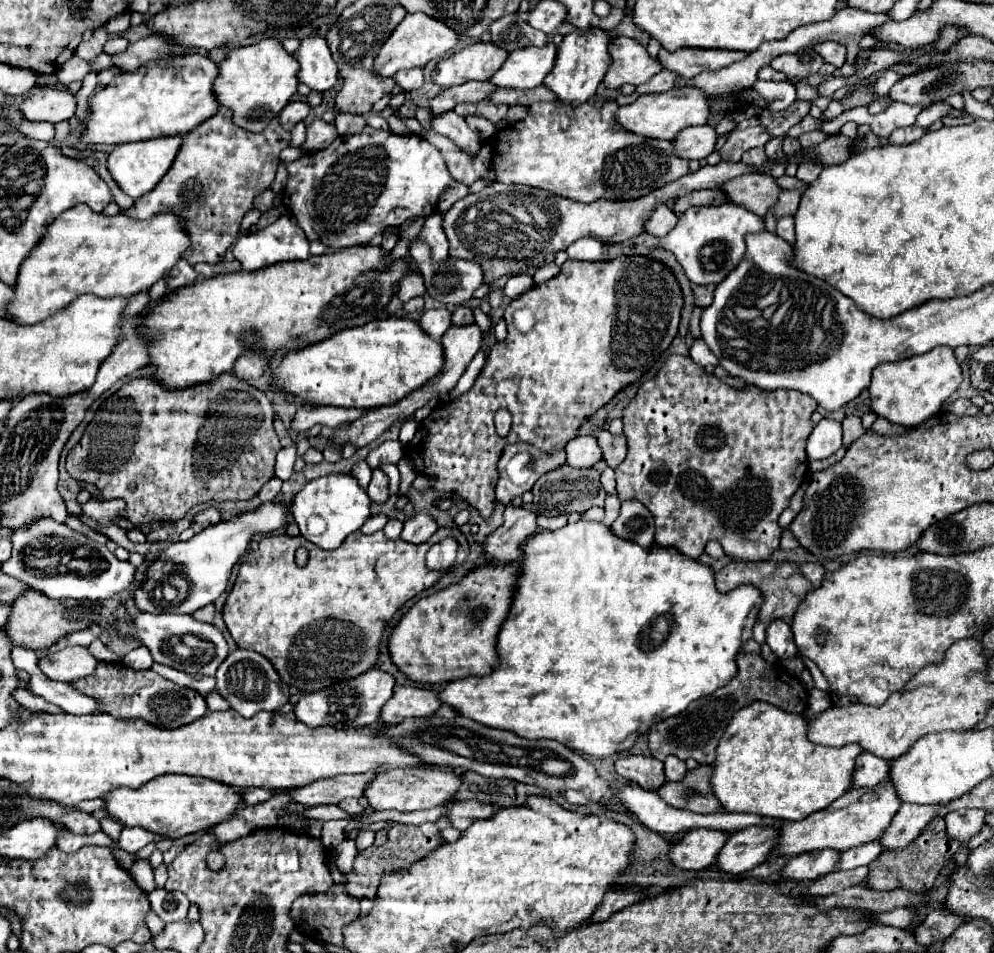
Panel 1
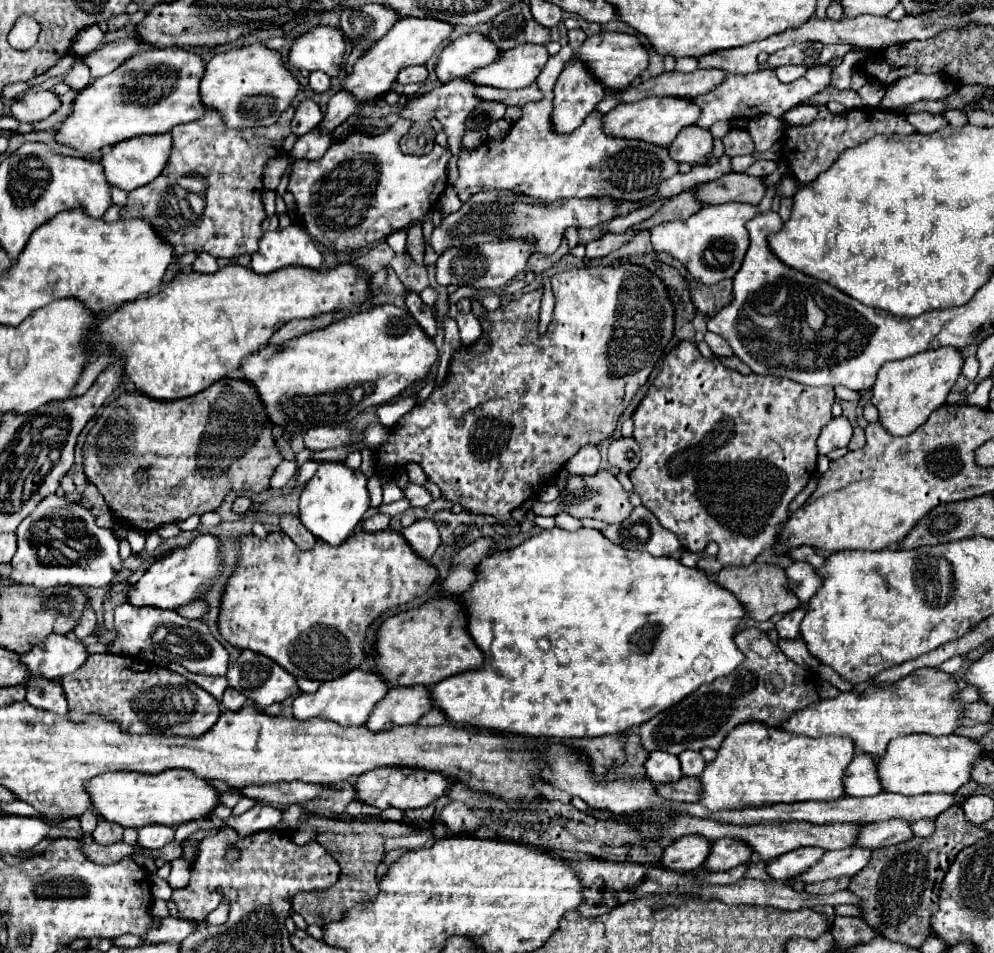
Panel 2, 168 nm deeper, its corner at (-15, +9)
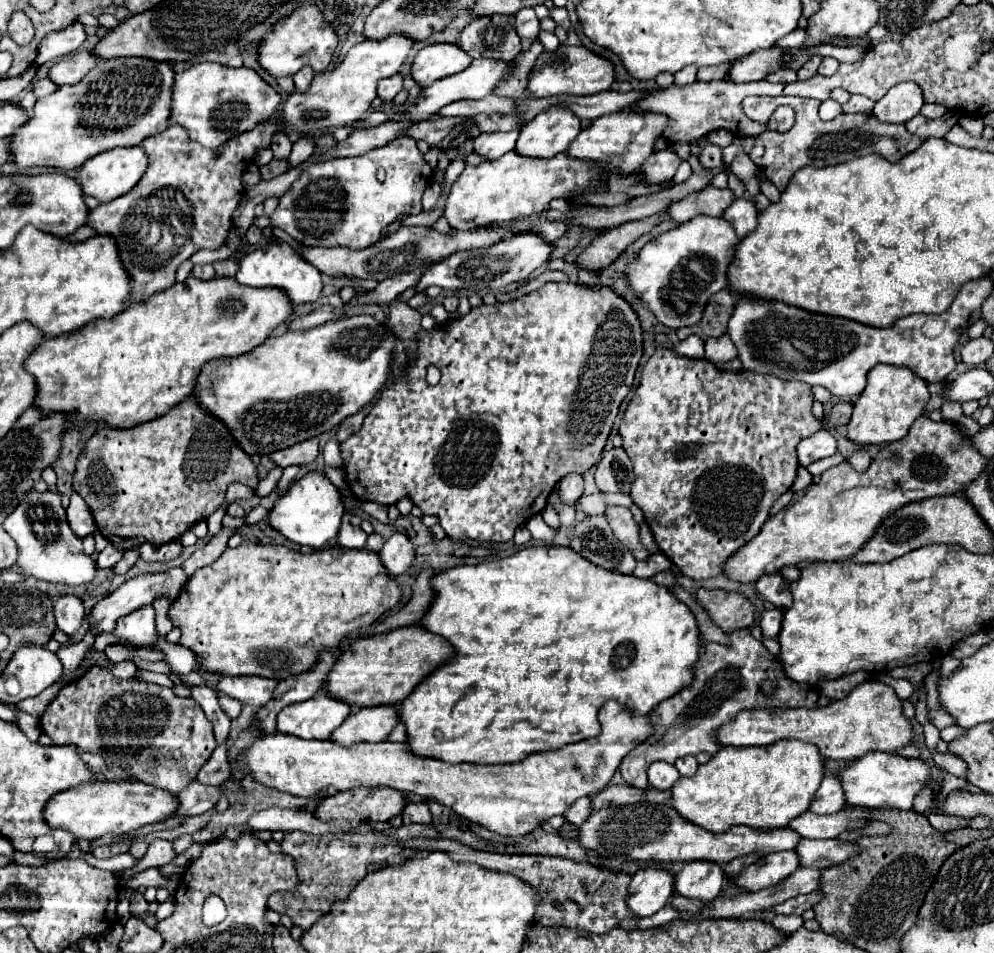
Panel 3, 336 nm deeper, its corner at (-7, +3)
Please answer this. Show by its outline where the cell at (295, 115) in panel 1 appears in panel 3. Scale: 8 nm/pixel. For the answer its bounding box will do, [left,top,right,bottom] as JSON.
[270,132,292,160]

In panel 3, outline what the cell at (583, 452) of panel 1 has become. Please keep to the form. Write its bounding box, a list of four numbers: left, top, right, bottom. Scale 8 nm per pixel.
[558,474,584,506]

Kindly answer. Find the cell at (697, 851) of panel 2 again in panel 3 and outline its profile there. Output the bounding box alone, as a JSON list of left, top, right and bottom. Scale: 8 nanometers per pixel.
[628,868,674,918]

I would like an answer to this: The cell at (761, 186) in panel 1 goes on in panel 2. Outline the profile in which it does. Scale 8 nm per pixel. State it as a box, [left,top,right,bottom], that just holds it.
[696,172,768,204]

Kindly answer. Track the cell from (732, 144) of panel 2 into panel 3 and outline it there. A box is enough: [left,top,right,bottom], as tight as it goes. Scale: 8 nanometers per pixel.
[698,144,722,168]

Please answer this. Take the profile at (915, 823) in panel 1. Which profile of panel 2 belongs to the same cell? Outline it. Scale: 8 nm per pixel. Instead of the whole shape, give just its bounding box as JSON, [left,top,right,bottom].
[856,820,914,848]

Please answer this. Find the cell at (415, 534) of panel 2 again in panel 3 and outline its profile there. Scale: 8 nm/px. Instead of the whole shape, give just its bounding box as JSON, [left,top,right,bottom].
[378,534,414,576]

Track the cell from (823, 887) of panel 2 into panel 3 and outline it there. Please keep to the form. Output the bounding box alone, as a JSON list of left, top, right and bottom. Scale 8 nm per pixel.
[770,892,820,914]

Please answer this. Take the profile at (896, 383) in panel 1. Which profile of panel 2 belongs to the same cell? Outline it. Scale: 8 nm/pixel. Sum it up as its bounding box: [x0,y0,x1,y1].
[872,348,964,436]

